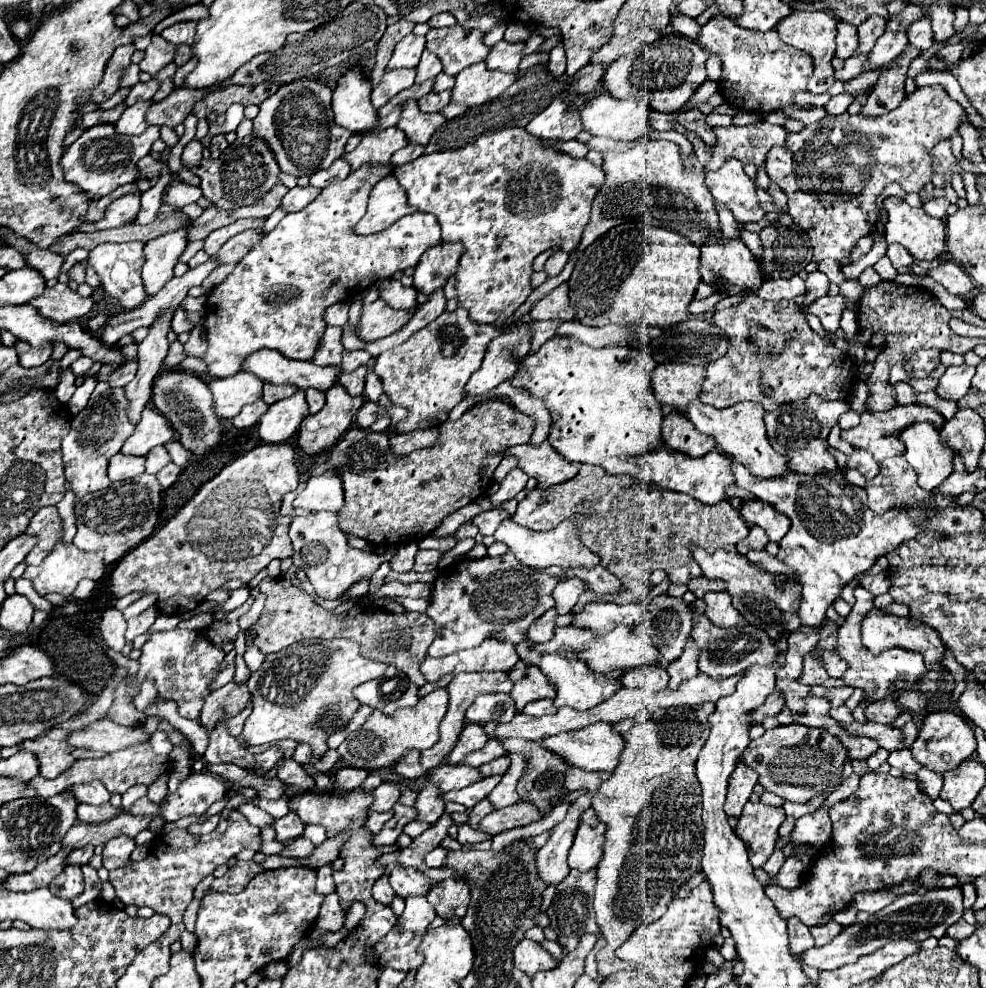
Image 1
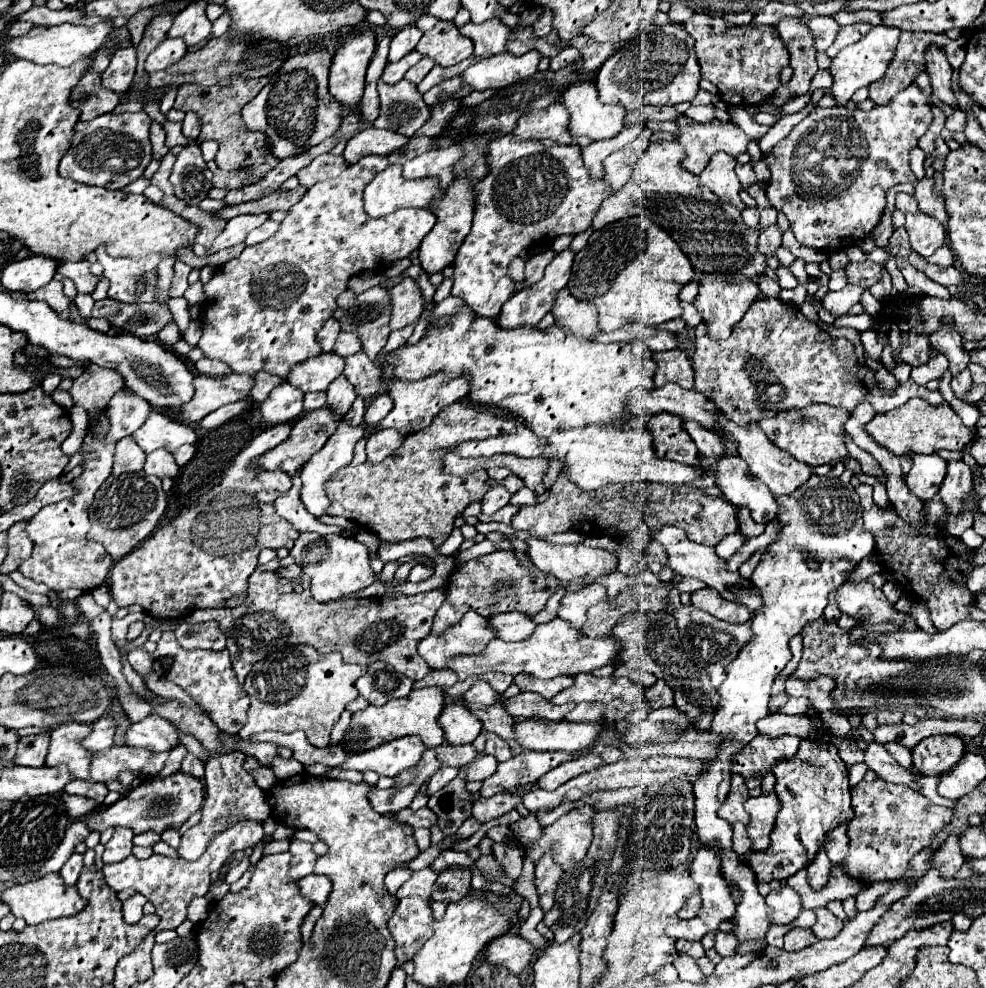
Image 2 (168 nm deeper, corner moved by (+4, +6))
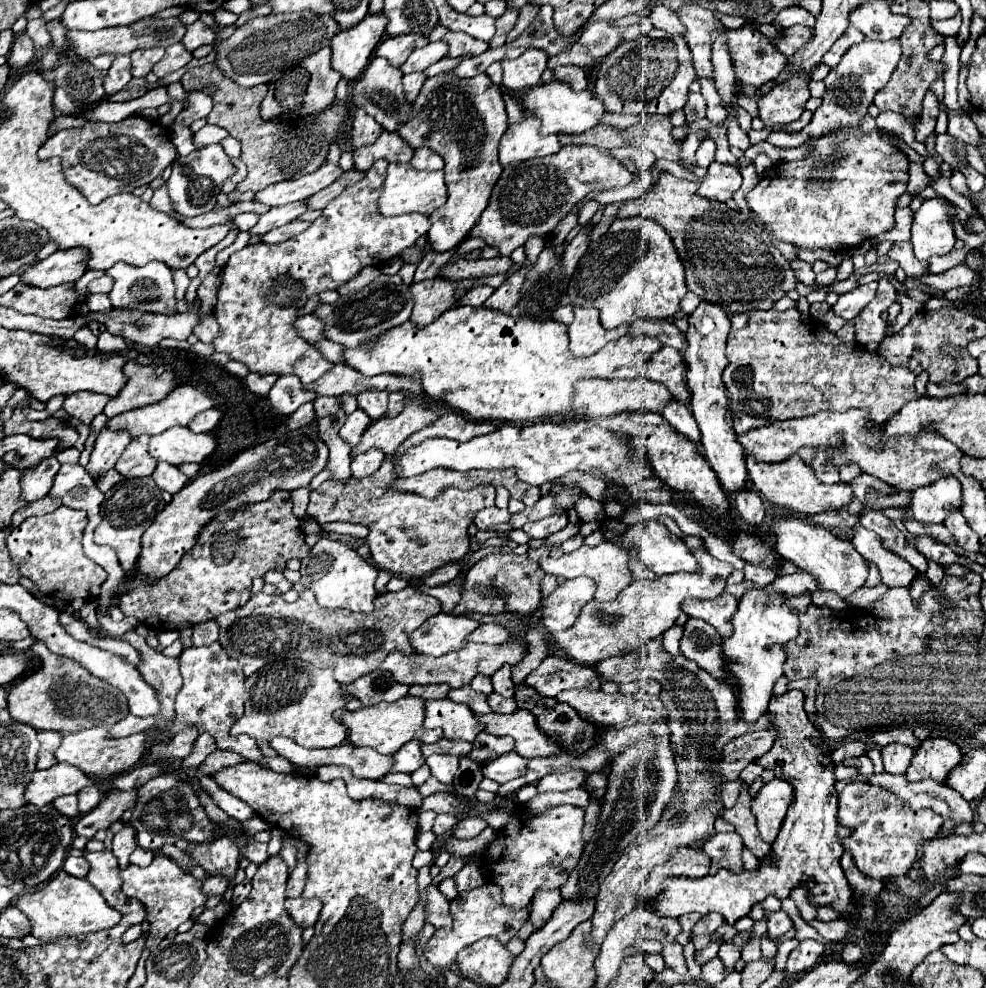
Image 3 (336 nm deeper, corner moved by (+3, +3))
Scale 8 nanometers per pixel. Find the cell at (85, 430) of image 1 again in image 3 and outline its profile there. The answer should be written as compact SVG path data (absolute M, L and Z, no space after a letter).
M59 507L51 515L27 517L7 537L9 553L13 561L19 565L21 575L31 579L45 595L59 597L63 601L71 601L75 597L89 601L97 599L99 589L107 579L107 573L101 565L97 565L83 553L81 539L85 525L87 525L87 513L69 507Z

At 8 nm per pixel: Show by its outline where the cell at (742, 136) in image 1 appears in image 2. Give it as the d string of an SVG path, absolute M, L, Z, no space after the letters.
M682 116L676 120L678 130L674 132L674 140L684 146L686 156L682 158L682 168L686 168L692 174L700 174L710 156L716 152L726 152L730 156L738 156L740 152L746 152L746 146L750 142L750 136L746 136L740 126L730 122L712 120L706 124L682 122Z

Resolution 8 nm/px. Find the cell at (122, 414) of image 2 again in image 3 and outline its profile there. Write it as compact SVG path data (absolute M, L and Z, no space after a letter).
M105 425L101 429L97 441L95 441L95 447L93 447L93 453L91 453L91 459L89 459L89 465L87 465L89 475L99 477L107 469L111 469L129 441L131 441L129 431L125 431L125 429L115 431L115 429L109 429Z

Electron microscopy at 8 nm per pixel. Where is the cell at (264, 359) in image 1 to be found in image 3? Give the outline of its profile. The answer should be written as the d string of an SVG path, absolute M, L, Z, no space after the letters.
M339 363L331 371L327 371L323 377L319 377L315 383L303 385L307 391L315 391L317 395L341 395L343 391L357 395L359 391L365 389L385 389L385 391L409 391L413 395L423 395L419 387L419 379L399 379L397 375L375 375L375 377L365 377L357 369Z

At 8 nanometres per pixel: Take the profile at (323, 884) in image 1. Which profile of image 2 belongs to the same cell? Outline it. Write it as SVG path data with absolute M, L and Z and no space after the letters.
M316 874L304 876L302 880L298 880L298 886L302 896L306 896L316 906L322 906L328 900L328 894L332 890L330 880L326 876L316 876Z

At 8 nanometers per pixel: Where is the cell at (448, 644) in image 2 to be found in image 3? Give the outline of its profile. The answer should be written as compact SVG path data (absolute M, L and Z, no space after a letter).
M439 613L411 633L411 645L419 655L441 657L463 649L467 645L467 635L477 627L479 623L475 619Z

